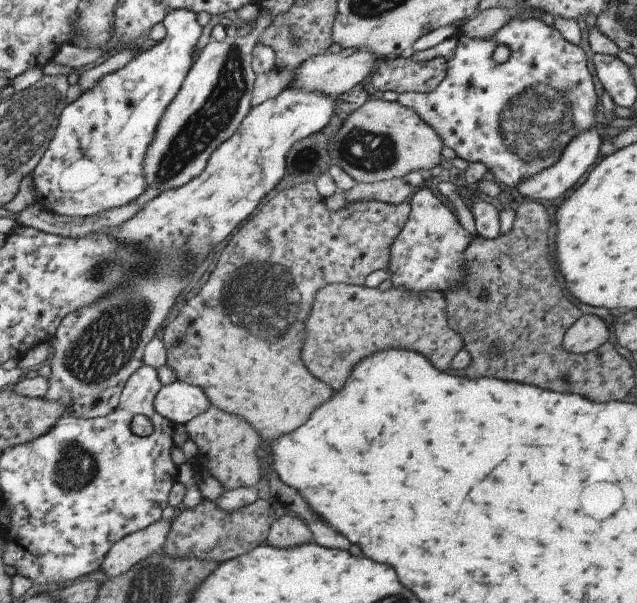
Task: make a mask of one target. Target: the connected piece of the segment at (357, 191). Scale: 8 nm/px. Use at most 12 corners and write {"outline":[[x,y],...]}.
{"outline":[[402,178],[357,183],[345,202],[376,200],[398,205],[411,187]]}

